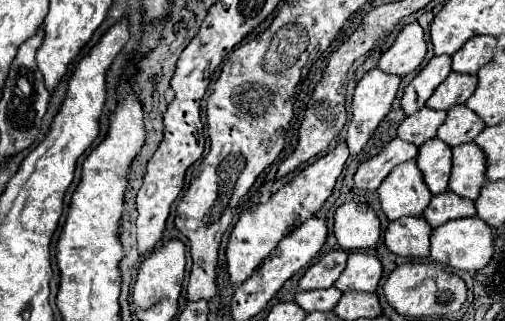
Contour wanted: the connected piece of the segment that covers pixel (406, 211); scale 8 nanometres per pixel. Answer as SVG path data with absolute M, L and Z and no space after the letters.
M412 159L392 169L388 179L378 187L378 199L388 221L396 221L400 217L420 217L428 207L432 193Z

